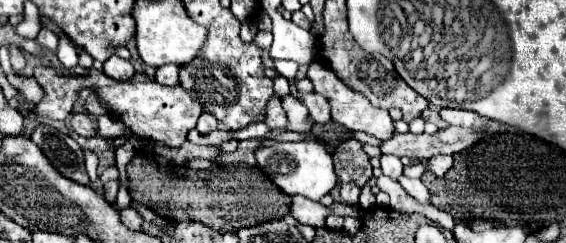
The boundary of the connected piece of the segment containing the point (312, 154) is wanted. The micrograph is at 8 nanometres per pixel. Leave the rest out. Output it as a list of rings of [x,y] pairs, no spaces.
[[[278,142],[274,146],[262,146],[256,150],[258,168],[274,180],[274,184],[288,196],[306,196],[310,200],[320,200],[336,186],[336,174],[332,166],[332,154],[320,142]]]

